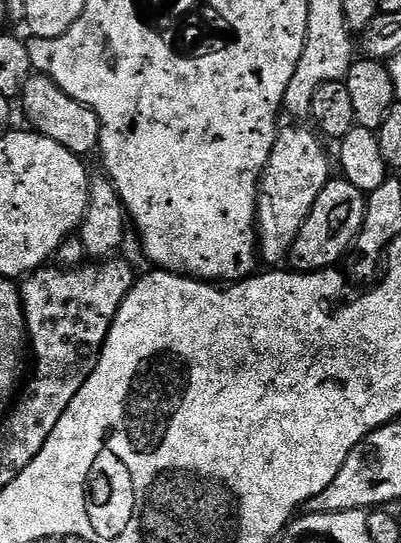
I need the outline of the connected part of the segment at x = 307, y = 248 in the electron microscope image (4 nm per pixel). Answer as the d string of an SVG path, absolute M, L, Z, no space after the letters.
M329 180L323 191L319 191L319 199L315 199L315 207L311 207L303 227L299 227L299 235L287 258L288 268L299 273L334 268L349 252L363 227L365 198L366 194L361 193L359 187L355 187L350 181Z

